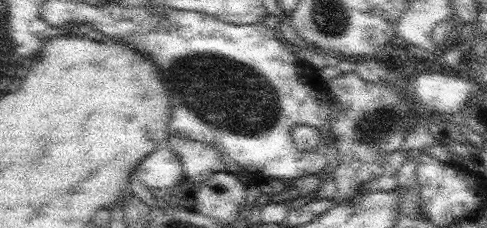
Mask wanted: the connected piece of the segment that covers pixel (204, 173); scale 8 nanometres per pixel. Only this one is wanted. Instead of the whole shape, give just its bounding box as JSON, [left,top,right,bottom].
[166,132,225,186]

